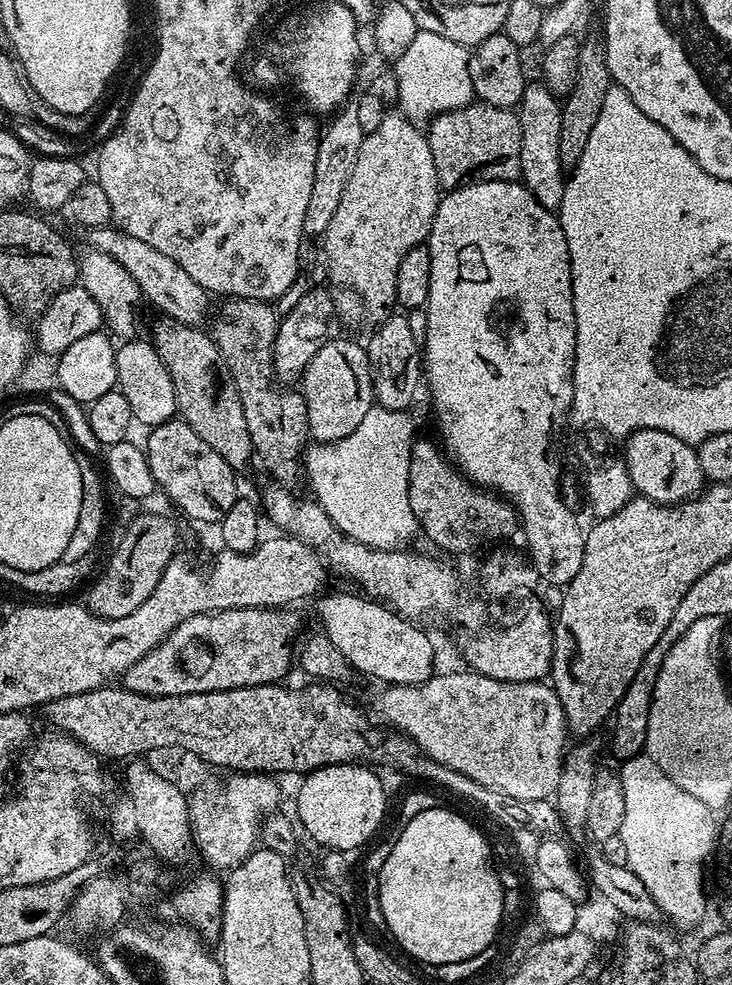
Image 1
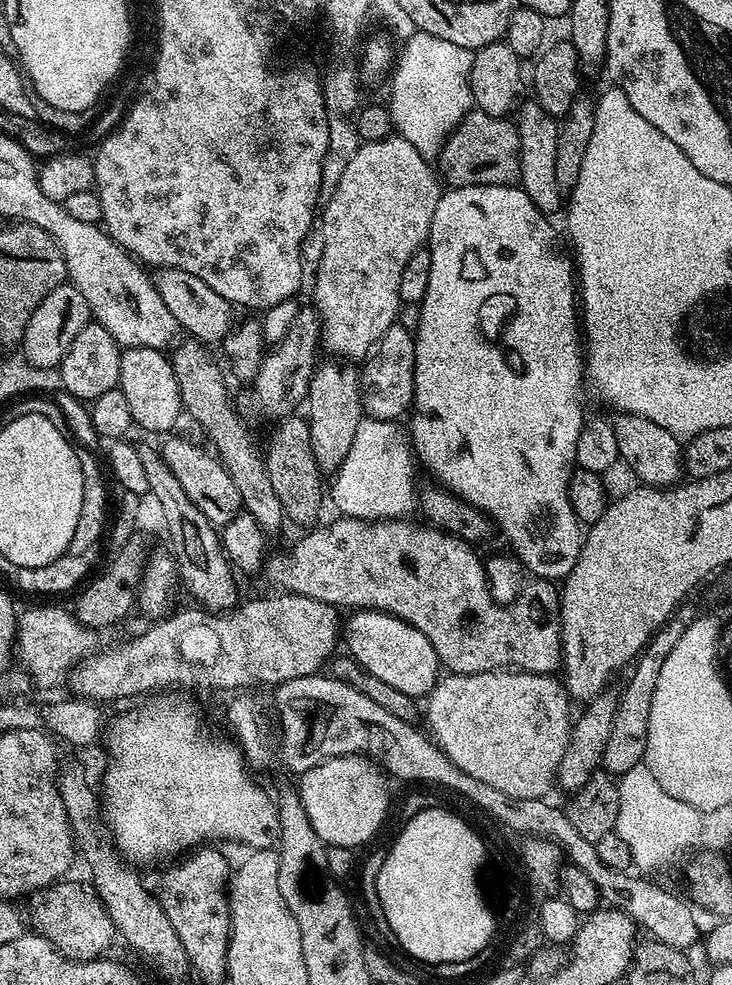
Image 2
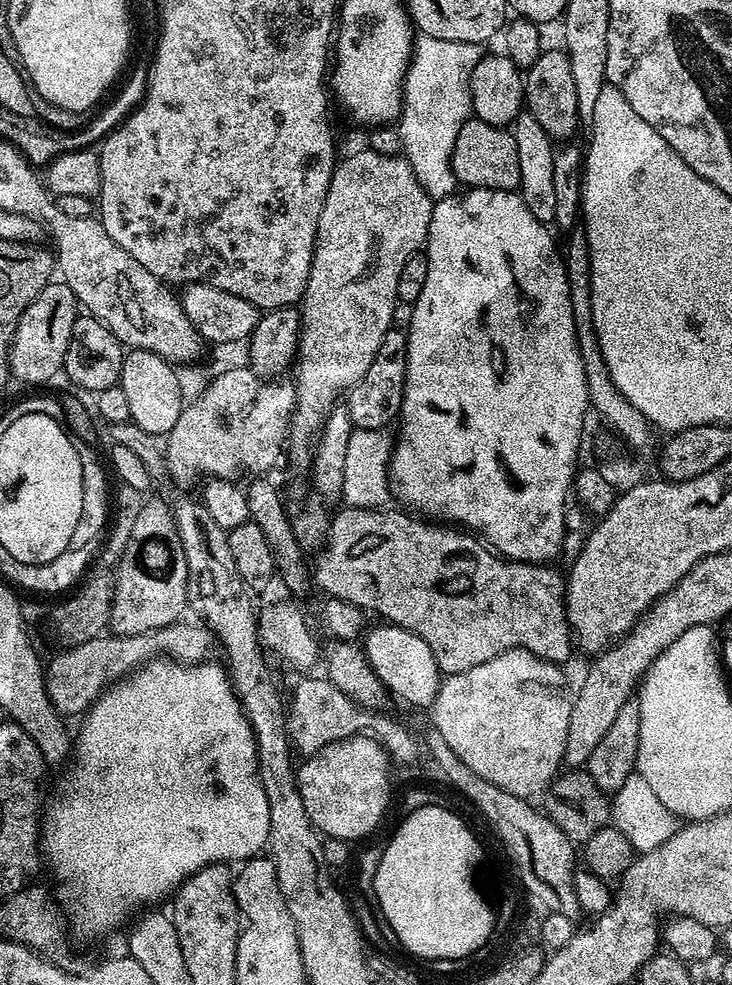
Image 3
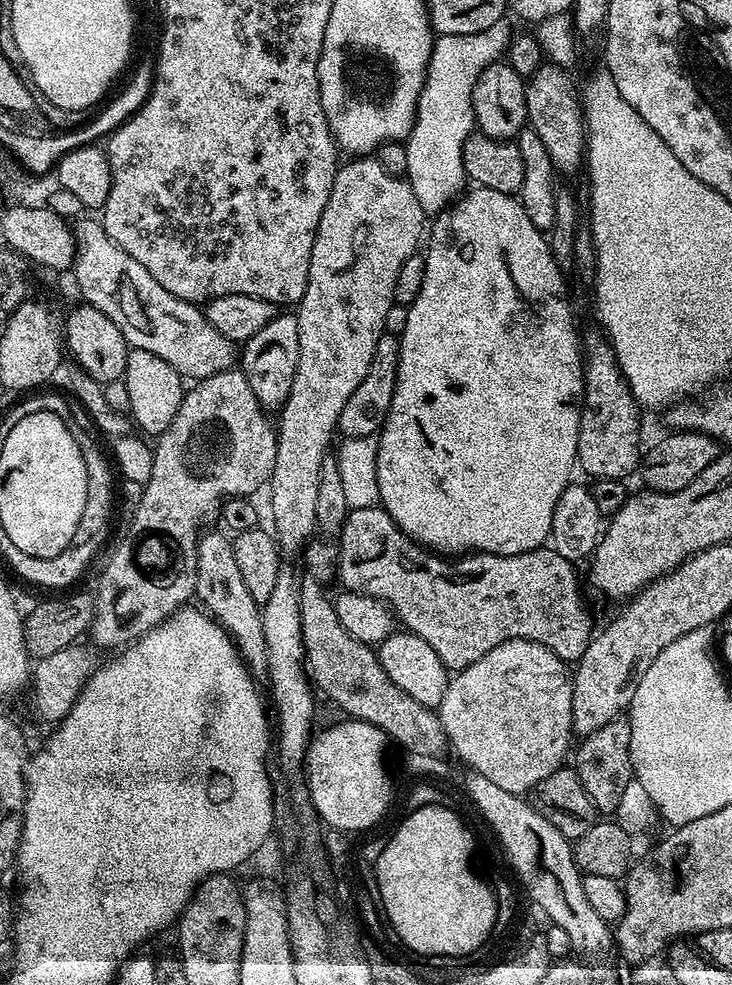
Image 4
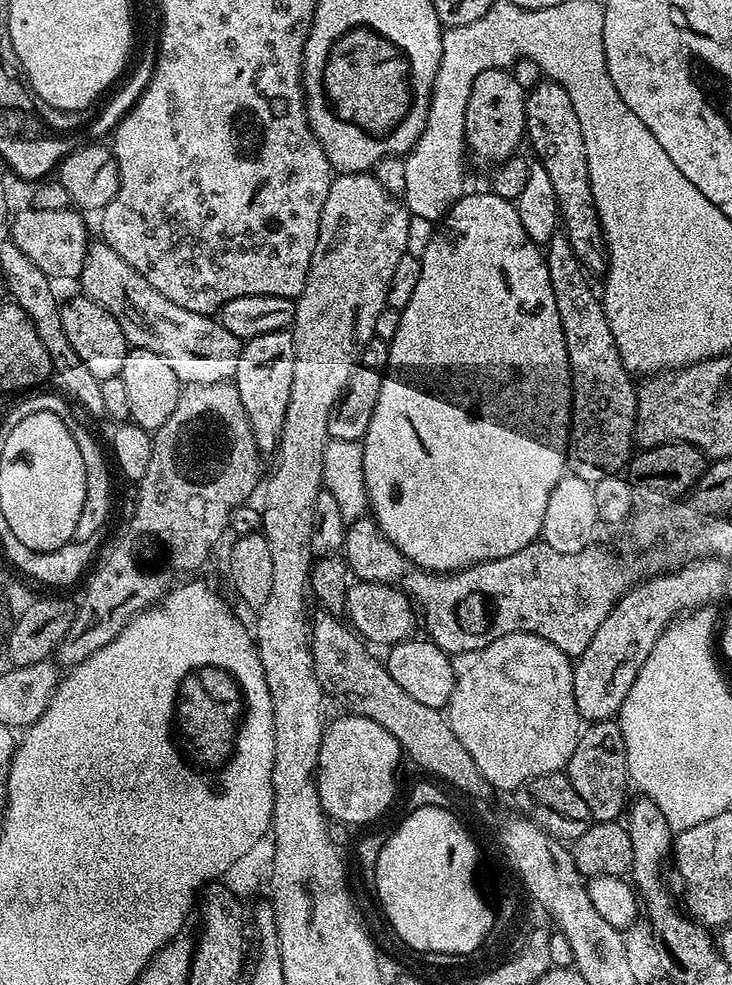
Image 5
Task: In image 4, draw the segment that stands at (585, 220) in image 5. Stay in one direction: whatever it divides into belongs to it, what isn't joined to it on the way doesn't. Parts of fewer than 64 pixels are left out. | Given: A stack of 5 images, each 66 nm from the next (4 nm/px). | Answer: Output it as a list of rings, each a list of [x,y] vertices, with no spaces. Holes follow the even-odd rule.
[[[551,62],[545,68],[537,67],[527,77],[524,93],[526,94],[527,123],[542,138],[550,154],[550,162],[557,173],[581,171],[586,160],[586,125],[578,84],[567,76],[563,67]]]

